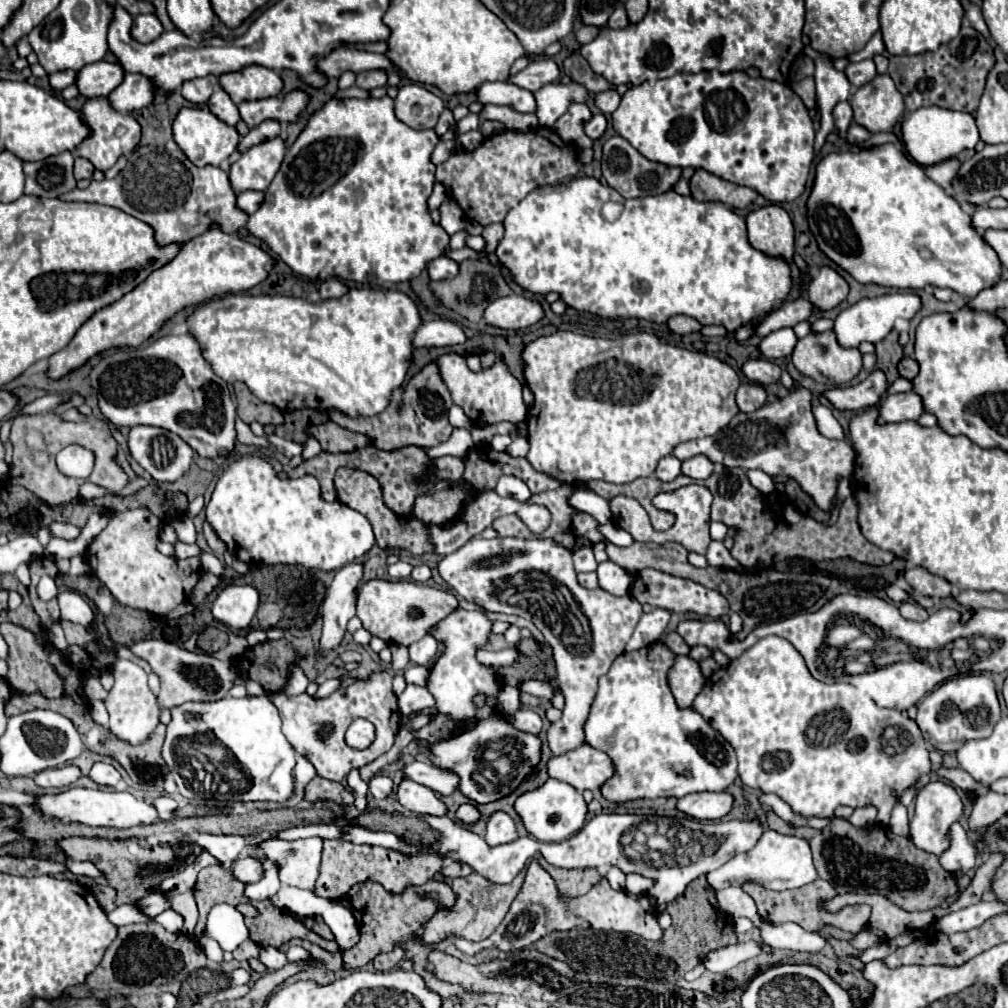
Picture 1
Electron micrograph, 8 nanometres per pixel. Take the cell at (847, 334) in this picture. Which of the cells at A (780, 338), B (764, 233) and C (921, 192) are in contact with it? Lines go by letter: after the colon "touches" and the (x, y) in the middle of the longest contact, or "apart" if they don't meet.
A: apart
B: apart
C: touches (907, 289)

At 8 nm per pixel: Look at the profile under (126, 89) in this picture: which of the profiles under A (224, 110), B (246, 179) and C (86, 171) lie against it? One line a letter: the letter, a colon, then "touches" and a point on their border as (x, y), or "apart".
A: apart
B: apart
C: apart

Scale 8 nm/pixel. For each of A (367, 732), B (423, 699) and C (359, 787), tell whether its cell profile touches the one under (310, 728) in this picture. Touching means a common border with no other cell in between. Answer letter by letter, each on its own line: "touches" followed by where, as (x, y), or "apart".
A: touches (372, 740)
B: touches (398, 705)
C: touches (353, 768)

